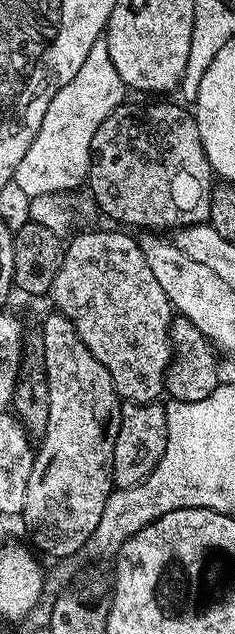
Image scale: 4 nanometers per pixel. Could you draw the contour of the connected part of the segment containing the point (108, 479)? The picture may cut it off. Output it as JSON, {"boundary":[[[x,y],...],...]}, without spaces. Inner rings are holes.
{"boundary":[[[49,312],[44,325],[38,328],[38,335],[44,339],[47,347],[48,370],[52,378],[52,406],[46,412],[48,421],[44,424],[44,437],[40,440],[40,448],[38,444],[32,458],[22,520],[28,523],[28,528],[32,531],[30,544],[33,549],[41,548],[52,556],[68,558],[93,534],[101,521],[106,500],[113,492],[114,437],[116,425],[120,422],[122,398],[116,393],[106,366],[102,366],[102,362],[98,362],[98,358],[90,354],[82,338],[76,333],[76,327],[60,312]]]}

